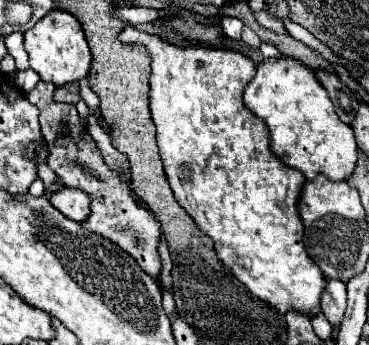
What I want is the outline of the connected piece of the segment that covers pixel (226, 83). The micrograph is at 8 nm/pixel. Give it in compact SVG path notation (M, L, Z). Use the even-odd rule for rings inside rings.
M126 28L124 42L146 44L152 58L150 74L150 114L156 124L156 140L168 184L178 204L192 216L196 226L214 240L218 258L232 270L232 274L260 300L272 304L286 314L290 308L316 314L320 312L320 292L324 290L324 274L308 260L304 252L302 234L304 226L296 212L296 200L304 184L304 174L296 168L282 164L268 148L266 124L248 112L242 102L242 92L250 78L256 74L256 64L242 52L228 48L178 48L164 42L160 36Z

